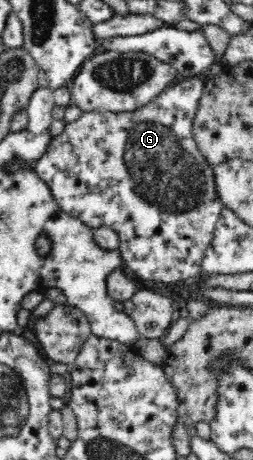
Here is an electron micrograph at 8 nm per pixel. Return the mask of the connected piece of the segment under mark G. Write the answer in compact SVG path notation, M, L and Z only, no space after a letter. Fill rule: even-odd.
M184 78L183 82L175 83L167 88L163 94L155 97L153 102L138 110L125 113L99 113L82 112L81 118L76 122L65 124L63 132L56 138L52 138L46 154L34 162L34 170L43 182L51 189L51 195L55 203L72 218L77 218L91 230L107 227L114 230L120 238L120 253L125 264L139 277L145 280L158 280L165 284L175 284L179 280L185 280L189 276L197 276L203 273L202 260L205 250L211 244L217 220L221 217L222 211L226 208L218 197L216 182L214 181L214 165L208 163L199 151L194 140L193 122L198 110L200 98L203 97L204 82L197 78Z

